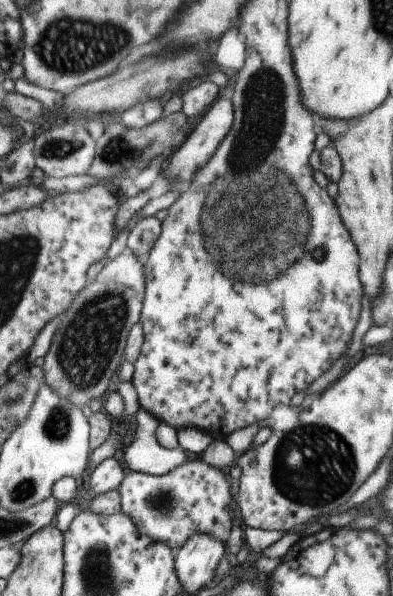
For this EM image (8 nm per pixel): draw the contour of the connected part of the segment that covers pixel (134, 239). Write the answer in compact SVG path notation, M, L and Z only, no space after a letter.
M144 216L128 231L126 250L135 254L140 263L147 260L147 253L160 235L161 221L155 216Z

